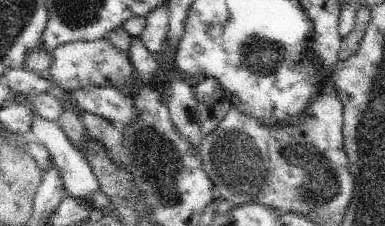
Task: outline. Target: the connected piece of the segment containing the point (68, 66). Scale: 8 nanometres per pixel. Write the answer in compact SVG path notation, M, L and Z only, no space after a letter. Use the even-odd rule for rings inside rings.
M106 37L99 40L68 42L60 45L50 53L53 62L46 70L46 76L62 91L78 91L84 87L114 87L127 96L138 93L140 83L135 68L129 59L129 53L122 53Z

